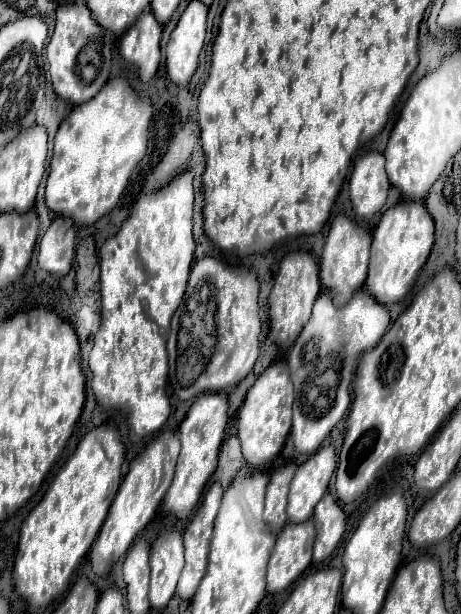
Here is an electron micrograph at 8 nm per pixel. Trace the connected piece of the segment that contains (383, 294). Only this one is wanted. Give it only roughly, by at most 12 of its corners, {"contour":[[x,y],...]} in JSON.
{"contour":[[423,202],[391,206],[373,232],[365,288],[399,302],[433,246]]}

